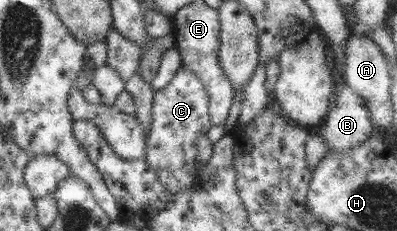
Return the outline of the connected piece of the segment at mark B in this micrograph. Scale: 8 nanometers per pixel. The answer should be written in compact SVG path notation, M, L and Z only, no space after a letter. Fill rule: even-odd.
M343 84L337 96L337 105L320 124L320 137L329 151L347 151L361 145L374 132L367 102L353 89Z

